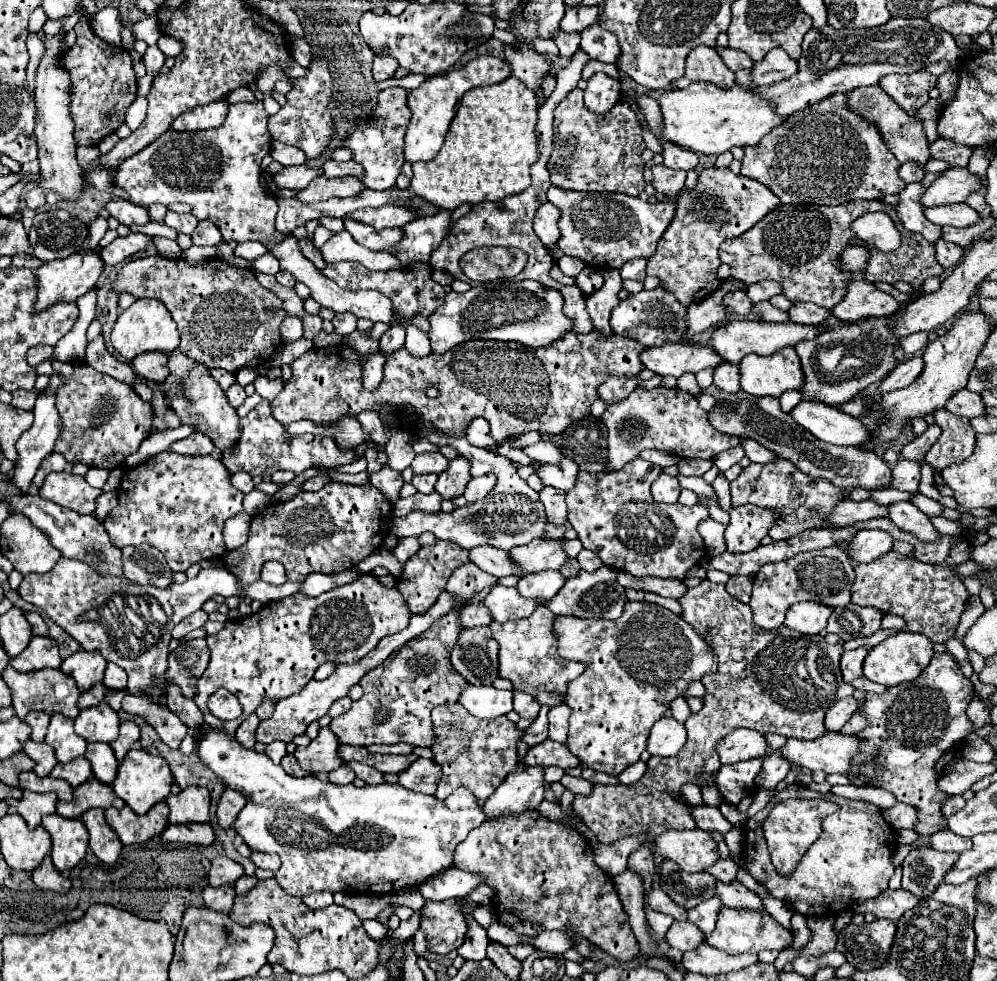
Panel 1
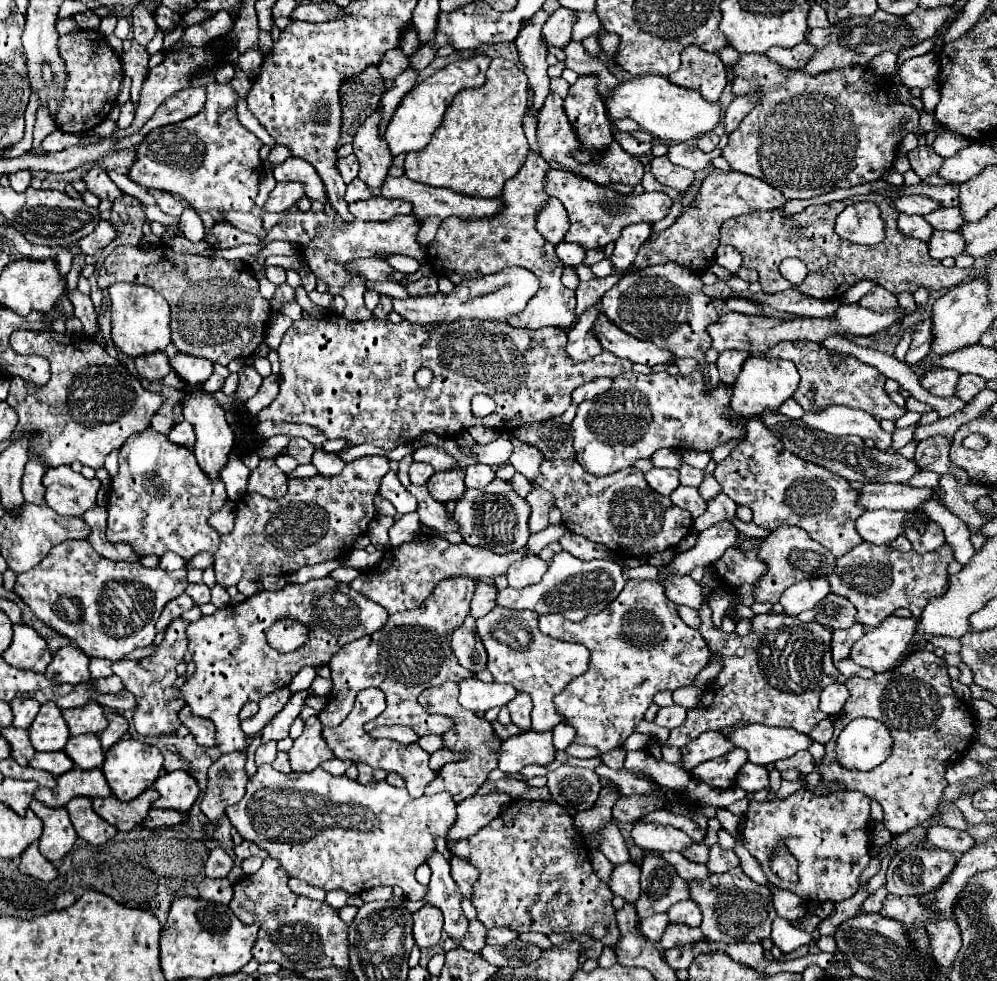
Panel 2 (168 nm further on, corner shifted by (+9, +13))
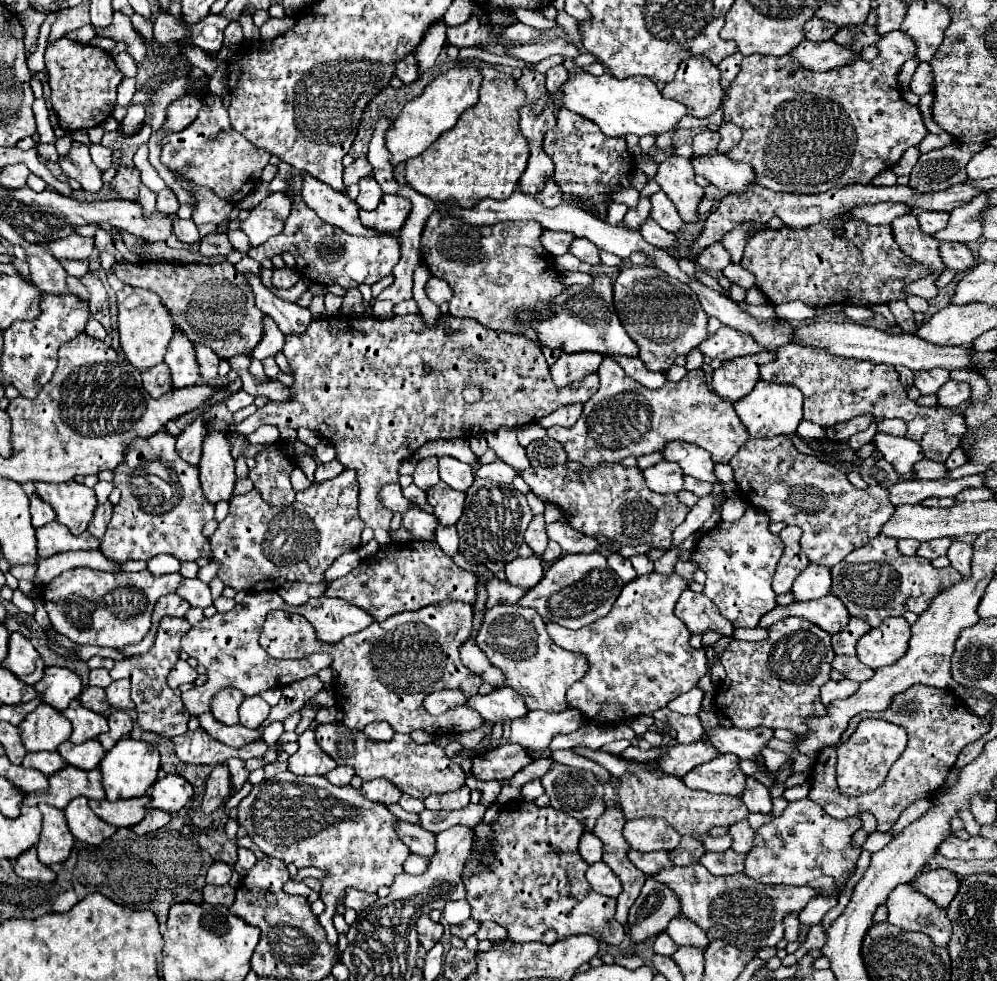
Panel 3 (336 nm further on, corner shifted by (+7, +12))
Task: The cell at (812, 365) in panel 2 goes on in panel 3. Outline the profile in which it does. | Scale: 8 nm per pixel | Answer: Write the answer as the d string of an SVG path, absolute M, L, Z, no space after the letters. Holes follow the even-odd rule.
M789 342L789 344L785 344L777 350L773 362L767 362L767 364L761 366L761 378L767 380L767 382L781 382L781 384L797 386L805 396L805 406L803 406L805 420L811 420L811 422L815 422L823 428L833 426L837 422L851 420L853 416L859 416L859 414L865 414L865 412L871 412L877 418L901 418L907 424L905 438L915 440L923 448L925 458L929 458L929 460L945 462L947 456L951 454L951 450L959 446L961 436L967 430L965 418L959 416L959 414L953 414L949 408L943 408L943 406L923 408L923 406L917 406L913 400L909 400L907 392L903 390L903 386L899 382L899 374L893 366L865 362L865 360L857 360L857 358L835 356L835 354L827 352L825 348L813 348L813 346L803 346L803 344L797 344L797 342Z

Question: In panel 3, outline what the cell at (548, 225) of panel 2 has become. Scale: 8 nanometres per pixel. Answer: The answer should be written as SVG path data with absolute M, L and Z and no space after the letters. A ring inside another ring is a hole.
M543 230L543 236L541 236L541 242L543 246L549 250L549 254L553 256L561 256L569 250L569 244L573 242L575 234L569 234L569 232L553 232L553 230Z

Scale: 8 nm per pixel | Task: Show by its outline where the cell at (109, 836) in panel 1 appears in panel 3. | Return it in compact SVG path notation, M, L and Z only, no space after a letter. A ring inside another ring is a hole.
M79 796L75 800L69 802L69 806L65 808L65 816L67 816L67 824L71 834L87 844L101 844L105 838L111 838L117 828L109 826L107 822L101 822L101 818L97 818L93 814L93 810L89 808L89 800L85 796Z

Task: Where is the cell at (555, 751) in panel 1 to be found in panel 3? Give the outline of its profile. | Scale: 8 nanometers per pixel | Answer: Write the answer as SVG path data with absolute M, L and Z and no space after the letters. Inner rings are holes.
M505 742L499 748L491 748L473 758L473 774L479 780L503 780L513 778L521 768L531 764L531 754L513 742Z

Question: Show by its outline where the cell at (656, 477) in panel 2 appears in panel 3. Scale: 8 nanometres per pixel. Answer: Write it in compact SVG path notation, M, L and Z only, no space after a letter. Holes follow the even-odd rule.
M659 462L647 470L643 470L647 486L657 494L677 494L683 490L683 472L675 462Z

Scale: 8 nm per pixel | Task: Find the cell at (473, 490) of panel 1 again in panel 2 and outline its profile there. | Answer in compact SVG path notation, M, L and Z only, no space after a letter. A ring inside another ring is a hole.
M469 465L465 469L465 485L467 487L483 487L495 479L495 469L487 465Z

